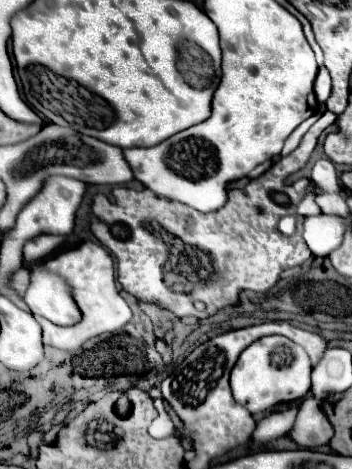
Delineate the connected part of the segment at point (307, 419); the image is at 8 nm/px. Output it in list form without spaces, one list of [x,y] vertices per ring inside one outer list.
[[[312,396],[304,398],[304,404],[300,404],[296,422],[294,422],[292,430],[290,430],[290,438],[302,448],[310,448],[310,446],[304,446],[304,444],[318,438],[318,440],[322,440],[320,446],[324,446],[324,444],[330,442],[332,434],[334,434],[332,424],[328,422],[326,414],[322,412],[320,402],[316,398],[312,398]]]

